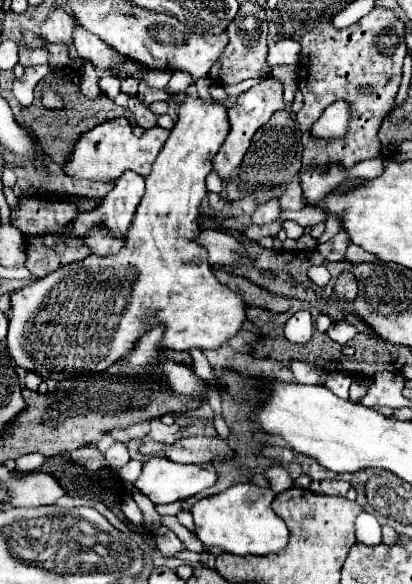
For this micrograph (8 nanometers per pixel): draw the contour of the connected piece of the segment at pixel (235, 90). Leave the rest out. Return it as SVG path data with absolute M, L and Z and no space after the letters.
M264 78L248 79L238 84L223 85L223 87L230 96L237 97L245 92L245 90L248 90L252 86L259 84L259 82L262 82L263 80Z

